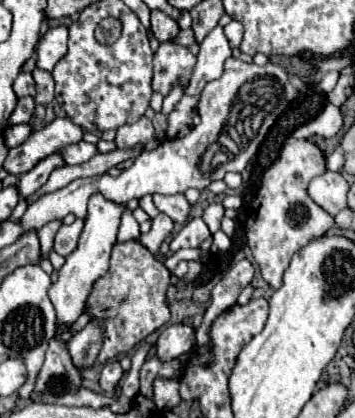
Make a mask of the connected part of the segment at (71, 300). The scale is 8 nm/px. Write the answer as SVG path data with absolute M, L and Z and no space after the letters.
M99 192L89 198L89 210L87 210L87 216L85 216L83 232L79 236L79 244L65 258L65 264L59 268L59 278L49 290L49 298L51 298L53 306L55 306L59 324L77 322L77 318L83 312L83 306L85 306L85 300L87 300L87 296L91 292L93 282L97 278L101 278L109 270L109 254L111 254L111 248L113 248L113 244L117 240L117 230L119 230L119 222L121 222L123 212L125 212L123 204L109 202Z

